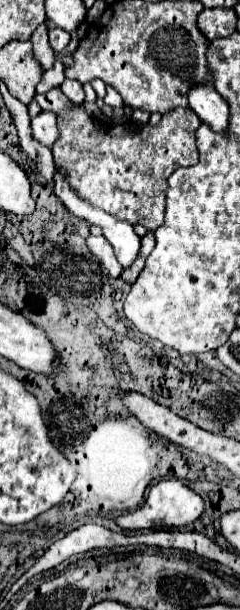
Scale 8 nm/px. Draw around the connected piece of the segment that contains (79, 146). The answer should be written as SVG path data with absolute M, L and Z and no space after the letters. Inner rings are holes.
M60 87L36 95L34 99L42 111L54 111L58 115L60 137L50 149L54 163L66 171L64 179L72 191L120 221L128 221L130 225L140 223L148 231L156 231L164 221L168 177L178 167L198 163L196 129L202 121L196 113L192 109L174 109L162 115L162 121L156 127L134 123L112 127L90 117L84 105L70 105L70 99Z

